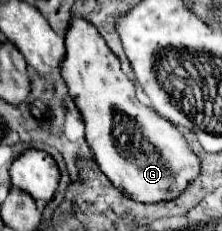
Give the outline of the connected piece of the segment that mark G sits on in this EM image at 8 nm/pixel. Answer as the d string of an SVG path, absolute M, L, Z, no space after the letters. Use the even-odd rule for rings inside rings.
M72 18L66 32L62 78L86 122L86 142L100 172L128 198L142 204L178 198L200 174L200 160L186 136L136 98L136 86L120 68L100 32L82 18Z

